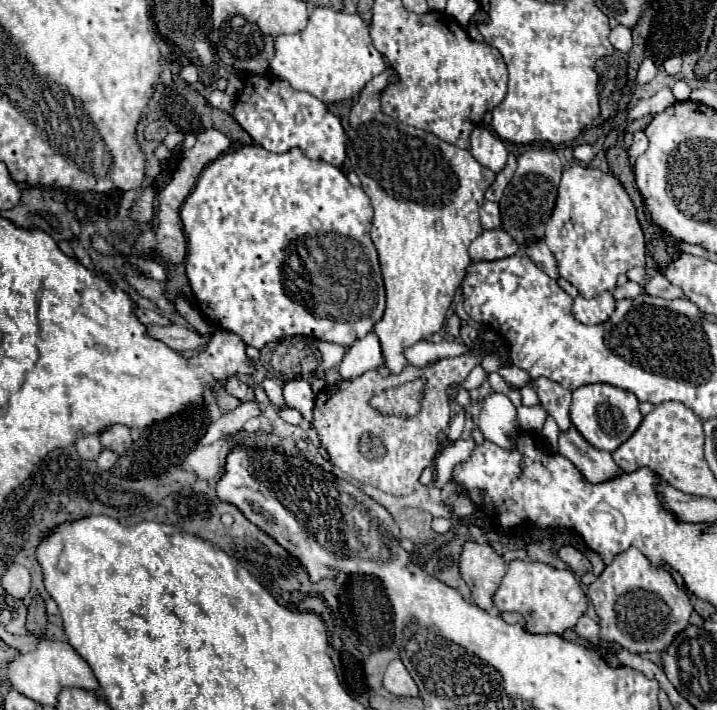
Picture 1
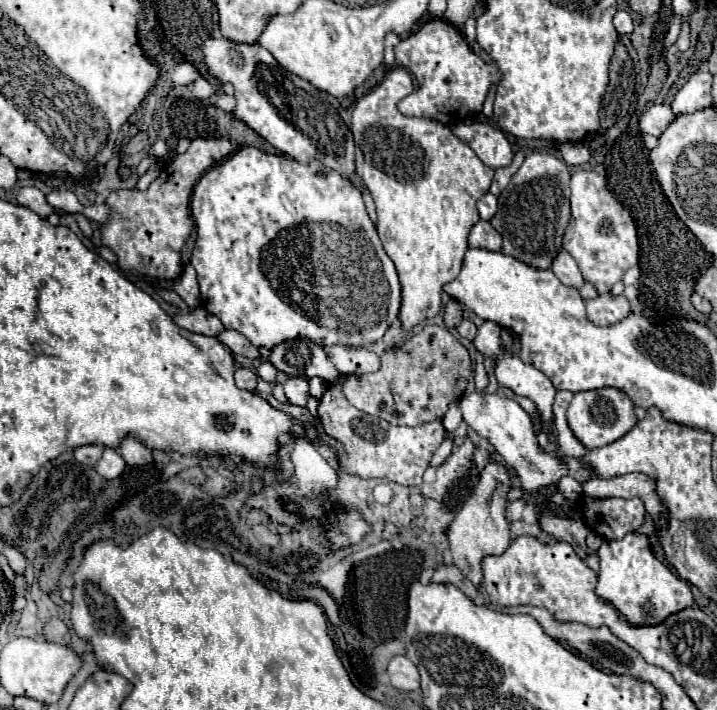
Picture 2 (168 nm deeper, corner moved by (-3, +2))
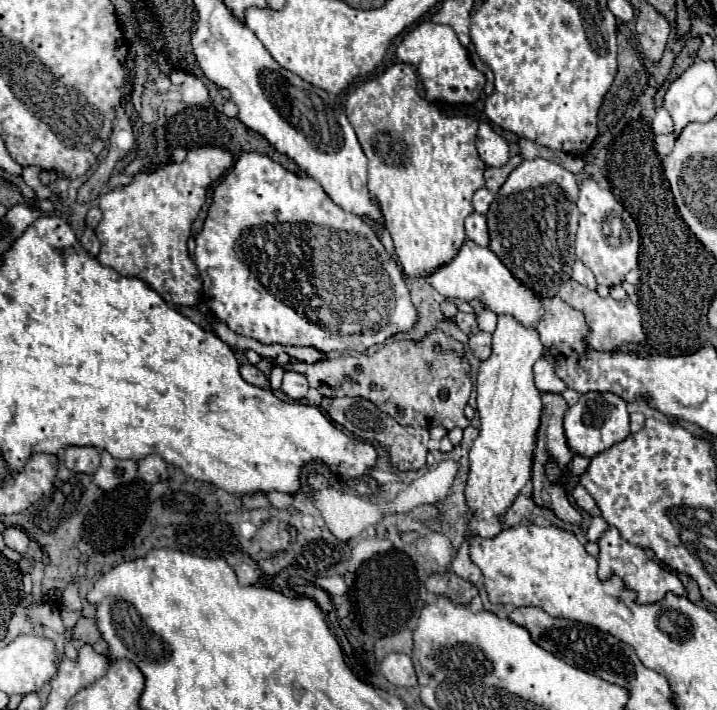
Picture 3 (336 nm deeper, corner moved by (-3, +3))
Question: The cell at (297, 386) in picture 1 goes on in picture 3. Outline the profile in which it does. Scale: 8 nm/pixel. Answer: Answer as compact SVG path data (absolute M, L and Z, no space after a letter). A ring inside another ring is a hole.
M286 371L286 373L284 373L284 381L282 381L282 391L284 391L290 399L294 399L294 401L304 399L304 395L306 395L306 391L308 391L308 381L306 381L306 377L300 375L300 373Z

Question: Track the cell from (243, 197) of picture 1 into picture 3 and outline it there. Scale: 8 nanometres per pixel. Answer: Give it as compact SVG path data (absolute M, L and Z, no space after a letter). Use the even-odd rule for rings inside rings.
M242 153L234 167L224 175L224 179L212 189L212 205L208 209L208 217L204 221L202 231L196 237L196 253L194 253L196 267L200 271L202 289L204 295L210 299L206 301L208 309L224 321L234 333L240 333L244 337L252 337L264 345L280 343L280 345L308 345L316 347L324 353L342 351L342 349L354 349L354 351L366 351L374 345L380 345L390 335L396 335L400 331L408 331L416 319L418 313L410 301L410 291L402 279L402 273L396 265L396 261L390 257L390 253L384 249L380 239L376 237L374 229L356 213L348 213L342 207L338 207L320 187L320 183L308 175L296 175L286 171L280 163L274 163L270 157L260 153Z

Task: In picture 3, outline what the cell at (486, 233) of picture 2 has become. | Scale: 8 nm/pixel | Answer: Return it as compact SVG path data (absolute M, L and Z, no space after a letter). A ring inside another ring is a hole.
M472 213L466 217L466 237L470 241L474 241L480 247L488 247L490 245L490 237L488 237L488 227L486 227L486 217L480 213Z

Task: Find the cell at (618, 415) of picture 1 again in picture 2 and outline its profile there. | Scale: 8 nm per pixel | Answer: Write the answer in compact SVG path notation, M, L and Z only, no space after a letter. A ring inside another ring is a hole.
M600 388L600 390L588 390L588 392L574 394L574 398L568 406L566 418L568 418L568 426L574 432L574 436L588 450L616 442L626 432L630 432L634 428L634 424L638 422L634 416L632 400L622 390L616 390L616 388Z

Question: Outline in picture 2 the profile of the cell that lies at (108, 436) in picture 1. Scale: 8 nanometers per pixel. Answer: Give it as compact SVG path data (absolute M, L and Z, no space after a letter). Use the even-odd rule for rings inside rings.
M126 438L118 450L128 466L150 466L154 462L152 452L134 438Z

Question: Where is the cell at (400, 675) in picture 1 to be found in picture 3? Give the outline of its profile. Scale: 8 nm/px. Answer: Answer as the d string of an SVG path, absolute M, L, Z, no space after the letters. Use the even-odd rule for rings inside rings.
M390 653L384 657L382 665L380 665L384 677L398 685L398 687L416 687L418 679L416 679L416 671L412 665L412 659L404 653Z

